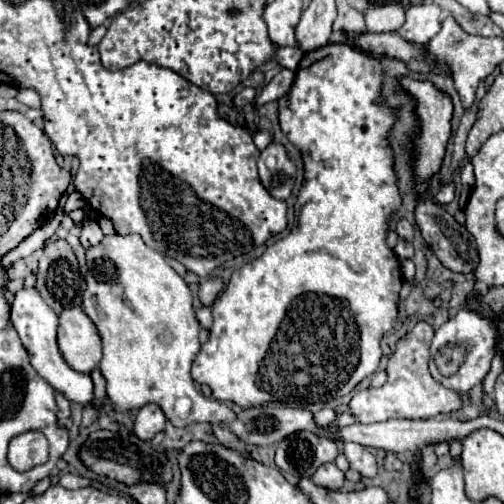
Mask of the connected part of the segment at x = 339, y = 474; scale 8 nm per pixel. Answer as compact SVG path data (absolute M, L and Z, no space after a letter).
M324 463L320 469L312 475L312 481L320 487L328 489L340 489L344 485L344 471L336 467L336 463Z

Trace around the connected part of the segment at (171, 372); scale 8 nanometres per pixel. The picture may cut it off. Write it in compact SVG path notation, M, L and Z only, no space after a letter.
M108 235L98 245L86 249L86 265L88 265L88 289L84 291L82 307L86 315L98 327L102 337L102 359L98 369L106 377L106 391L116 409L140 409L146 403L158 403L166 417L176 427L186 427L194 421L208 423L228 423L236 419L236 413L222 401L206 399L196 391L194 379L190 377L190 367L194 357L200 351L198 331L200 325L196 321L192 293L184 279L166 263L166 259L144 245L142 237L132 235Z

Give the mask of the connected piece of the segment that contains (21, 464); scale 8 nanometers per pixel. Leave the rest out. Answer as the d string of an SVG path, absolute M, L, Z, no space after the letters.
M26 431L10 441L8 463L16 471L28 471L38 461L48 461L48 441L40 431Z

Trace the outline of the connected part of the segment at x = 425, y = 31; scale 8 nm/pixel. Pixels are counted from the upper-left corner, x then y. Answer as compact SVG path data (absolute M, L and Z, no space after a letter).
M436 3L414 5L406 11L406 23L398 33L412 43L428 43L440 31L442 9Z

